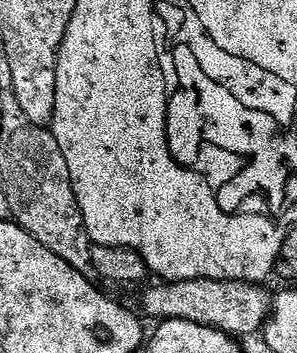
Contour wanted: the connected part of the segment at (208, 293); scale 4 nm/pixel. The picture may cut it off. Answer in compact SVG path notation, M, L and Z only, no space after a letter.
M189 279L169 285L158 285L151 291L142 295L142 307L154 318L154 321L167 319L179 319L180 321L192 321L201 327L215 327L217 331L223 331L226 335L243 337L242 335L254 335L263 330L266 321L270 317L272 295L266 292L262 285L245 283L244 281L228 281L227 279Z

